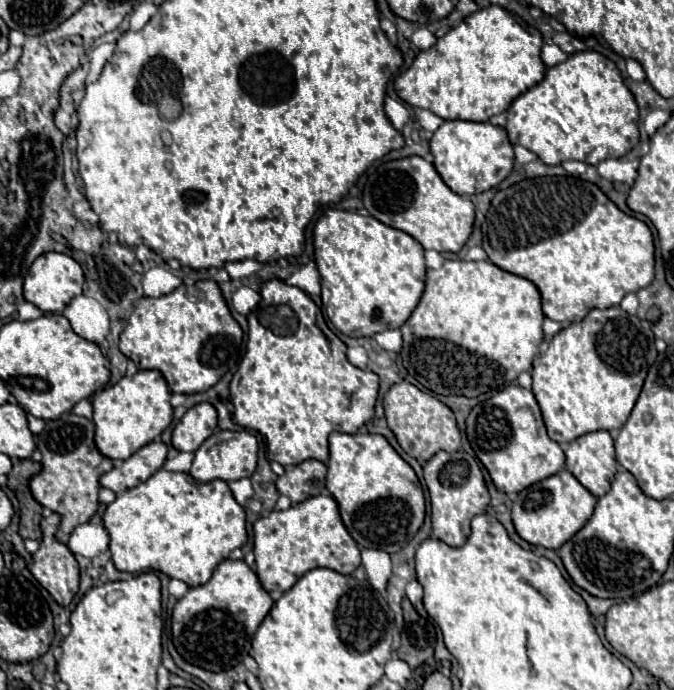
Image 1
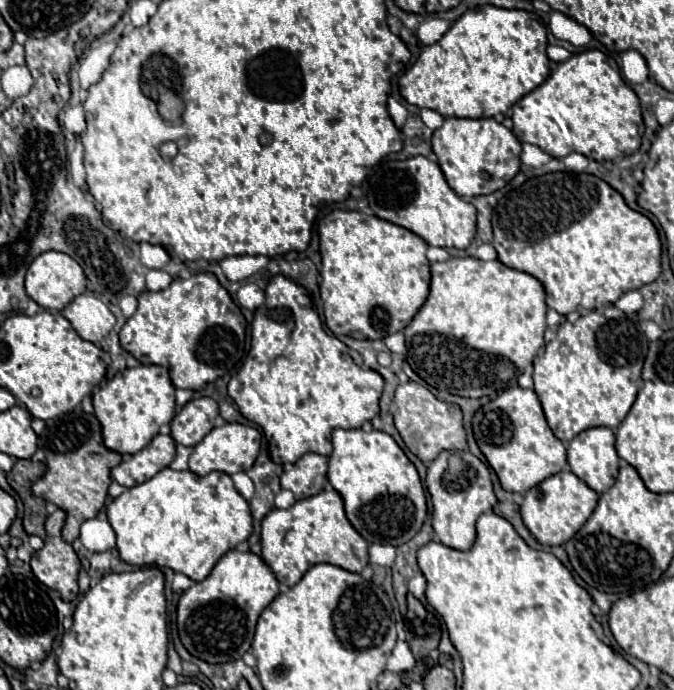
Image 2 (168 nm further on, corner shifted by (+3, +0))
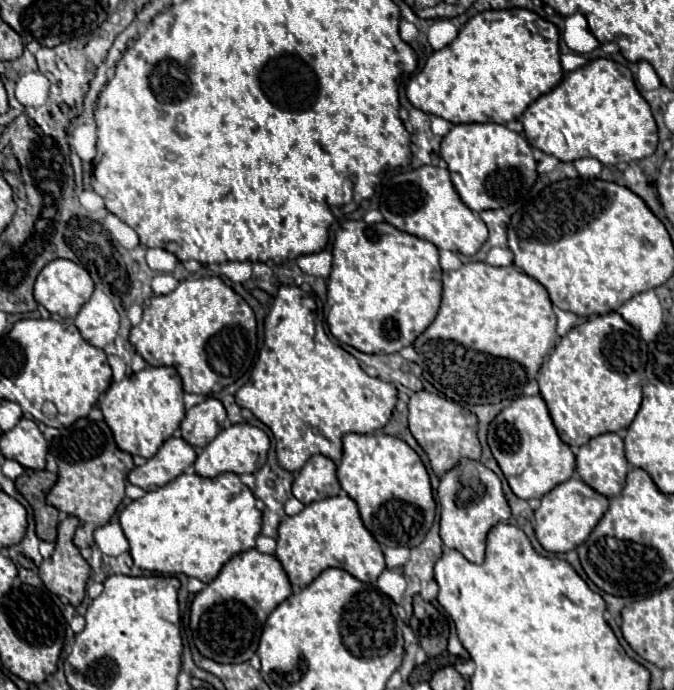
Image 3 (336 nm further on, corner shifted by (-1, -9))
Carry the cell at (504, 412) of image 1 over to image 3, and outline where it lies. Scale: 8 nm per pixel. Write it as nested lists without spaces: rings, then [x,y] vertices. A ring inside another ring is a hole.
[[[520,396],[508,408],[504,408],[490,424],[488,446],[500,464],[512,492],[524,500],[542,498],[554,486],[572,478],[576,468],[572,448],[560,440],[546,402],[540,396]]]

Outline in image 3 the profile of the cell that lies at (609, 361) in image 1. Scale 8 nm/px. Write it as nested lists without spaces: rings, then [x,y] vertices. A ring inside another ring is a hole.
[[[616,312],[588,320],[560,338],[540,368],[538,384],[562,442],[576,448],[594,436],[628,428],[640,408],[644,366],[646,342]]]

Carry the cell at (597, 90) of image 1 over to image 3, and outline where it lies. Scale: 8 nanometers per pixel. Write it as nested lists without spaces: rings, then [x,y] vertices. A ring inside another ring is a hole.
[[[608,58],[590,60],[586,66],[568,72],[564,80],[550,90],[548,94],[540,96],[530,108],[524,112],[524,136],[530,146],[540,148],[546,154],[556,156],[562,162],[574,162],[578,158],[598,158],[602,164],[618,164],[618,162],[632,162],[652,156],[658,144],[658,130],[652,116],[648,102],[642,98],[640,90],[636,88],[632,72]]]

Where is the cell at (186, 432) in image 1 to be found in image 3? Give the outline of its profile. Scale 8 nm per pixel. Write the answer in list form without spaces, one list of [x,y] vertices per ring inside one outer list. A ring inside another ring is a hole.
[[[206,398],[204,402],[196,404],[186,412],[180,424],[182,438],[190,442],[194,448],[204,448],[222,430],[224,418],[226,418],[226,410],[222,402],[216,398]]]

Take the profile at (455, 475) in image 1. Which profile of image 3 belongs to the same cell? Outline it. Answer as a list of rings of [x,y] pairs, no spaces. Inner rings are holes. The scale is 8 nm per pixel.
[[[462,460],[460,466],[452,468],[450,472],[446,472],[442,476],[440,486],[438,486],[438,498],[440,498],[440,538],[442,538],[442,542],[448,548],[458,550],[466,560],[470,560],[474,564],[482,564],[484,556],[486,556],[486,536],[488,536],[490,528],[496,526],[498,522],[506,522],[510,518],[510,506],[504,498],[500,478],[478,460]]]

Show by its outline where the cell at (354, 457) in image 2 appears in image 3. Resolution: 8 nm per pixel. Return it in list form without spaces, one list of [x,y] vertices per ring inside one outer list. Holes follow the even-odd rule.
[[[346,434],[338,480],[358,504],[364,526],[382,546],[412,548],[424,540],[434,522],[436,502],[420,456],[404,440],[388,434]]]

